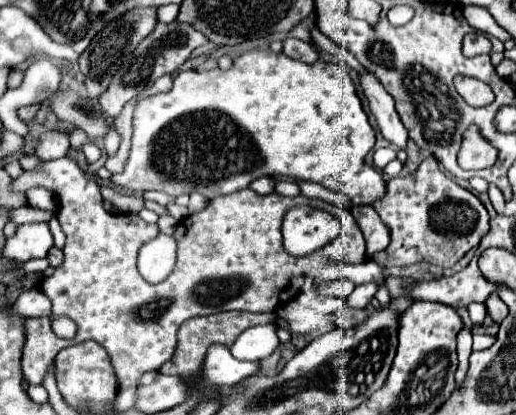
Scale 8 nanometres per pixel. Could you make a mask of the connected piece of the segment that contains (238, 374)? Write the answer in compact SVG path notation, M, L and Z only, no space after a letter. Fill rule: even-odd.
M210 345L200 369L200 377L202 381L206 381L208 387L232 387L238 385L242 379L254 375L258 367L258 363L234 359L226 345Z

